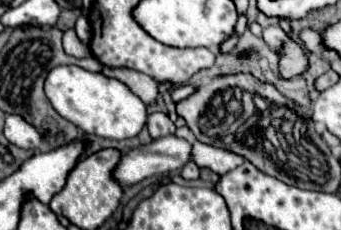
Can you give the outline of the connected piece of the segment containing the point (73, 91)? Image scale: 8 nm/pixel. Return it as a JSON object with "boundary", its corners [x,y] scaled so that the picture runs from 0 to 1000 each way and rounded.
{"boundary":[[[220,283],[161,291],[132,352],[132,413],[155,474],[220,535],[255,587],[290,587],[320,604],[384,604],[431,535],[431,457],[378,396],[378,378],[343,343],[320,343],[296,317],[267,317]]]}

